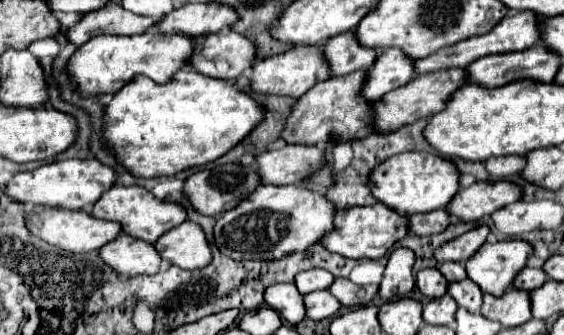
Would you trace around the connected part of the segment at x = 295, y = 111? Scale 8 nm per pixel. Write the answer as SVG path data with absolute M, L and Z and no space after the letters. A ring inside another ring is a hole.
M364 70L354 72L346 78L330 78L314 84L306 94L302 94L294 102L280 138L286 144L316 146L326 142L326 138L330 138L332 134L344 138L344 142L350 142L362 132L366 132L366 106L370 106L370 102L366 102L366 98L360 96L362 80L366 80Z

